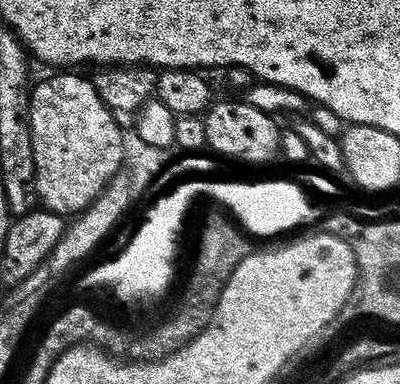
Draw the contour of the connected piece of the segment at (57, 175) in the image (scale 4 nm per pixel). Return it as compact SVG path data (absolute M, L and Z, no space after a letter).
M60 72L42 84L38 83L31 91L30 100L30 131L32 132L32 146L34 159L36 160L37 180L35 182L35 193L39 203L49 212L65 218L77 217L74 210L74 158L86 158L88 160L88 170L82 170L80 186L82 186L82 198L86 200L88 194L90 199L88 204L84 204L84 211L105 191L115 177L123 173L126 162L126 152L124 150L123 127L118 126L119 119L100 100L96 88L92 87L92 92L74 92L74 72Z

